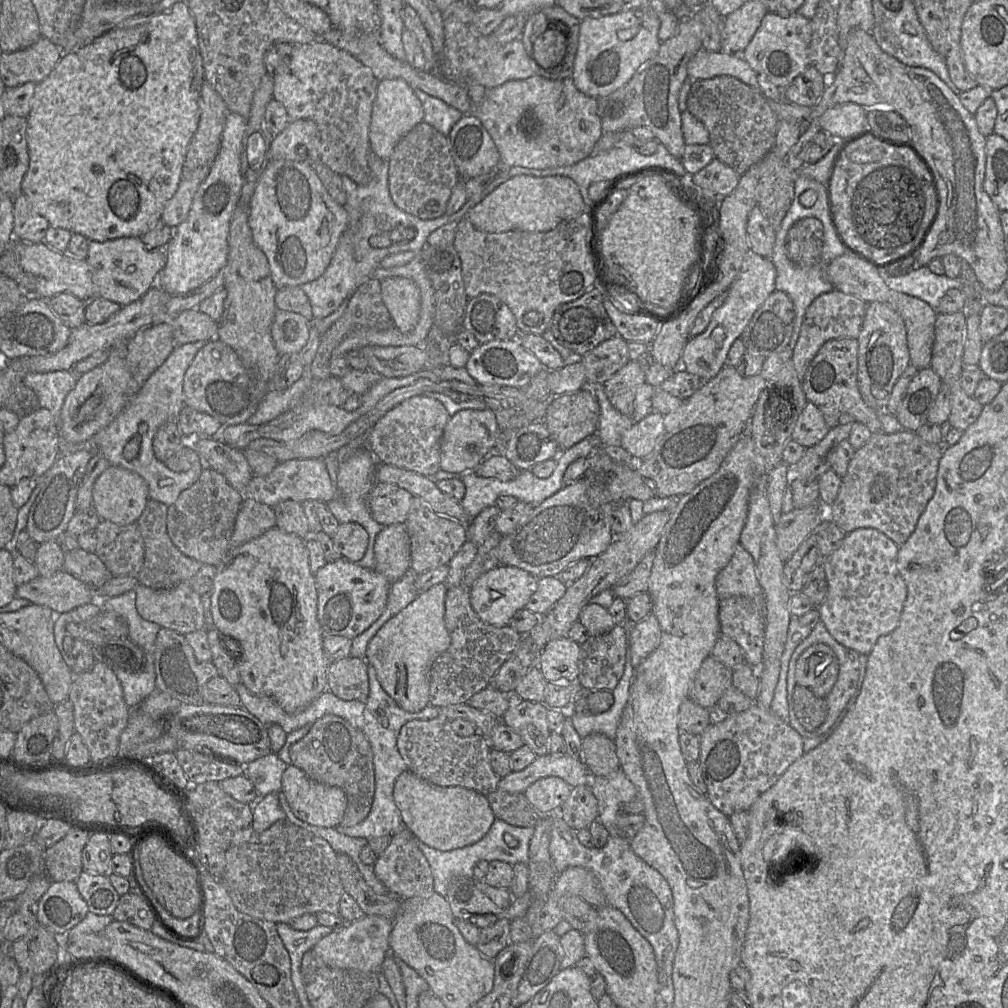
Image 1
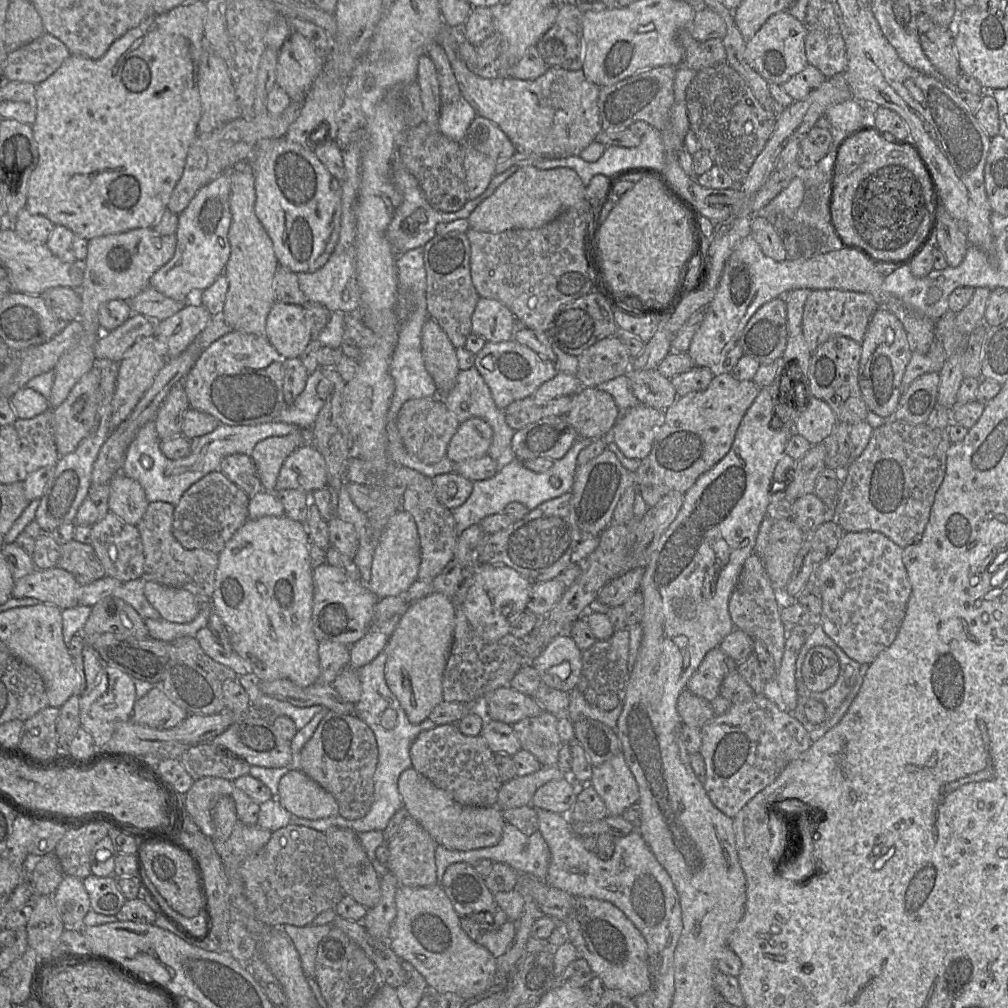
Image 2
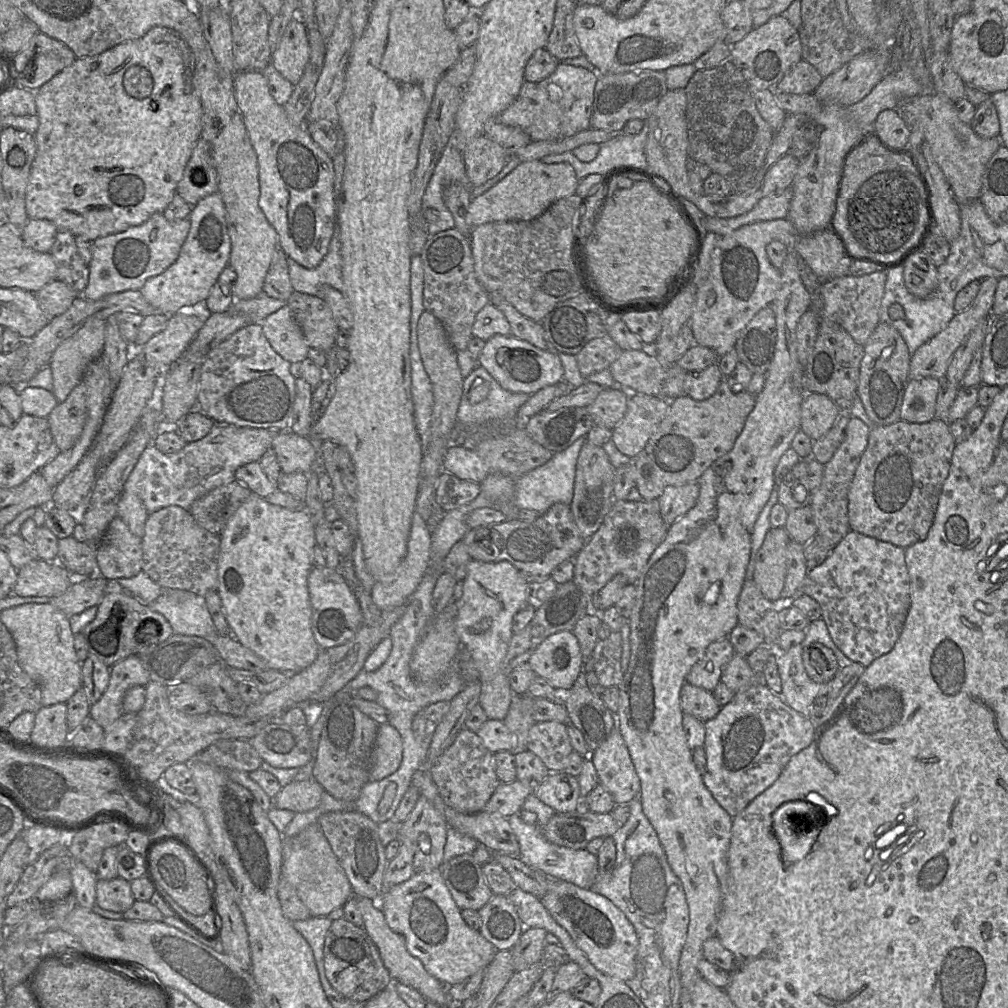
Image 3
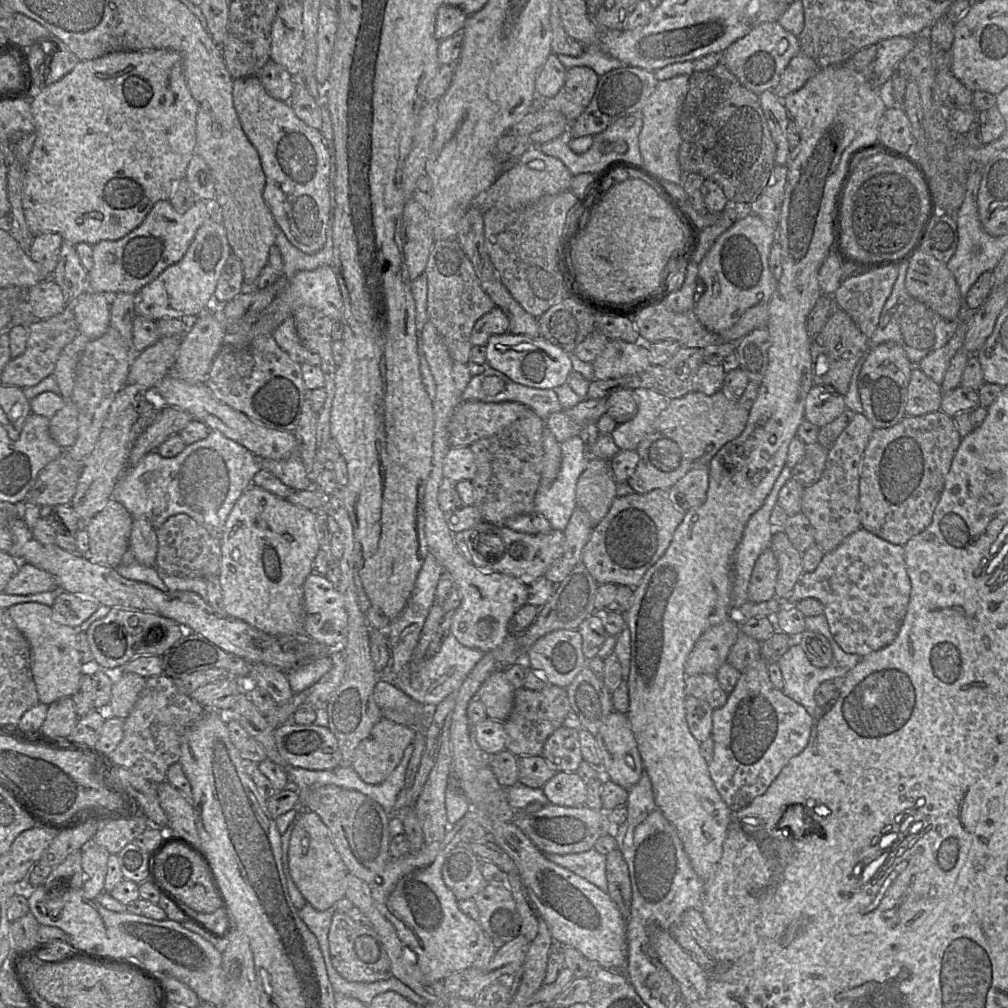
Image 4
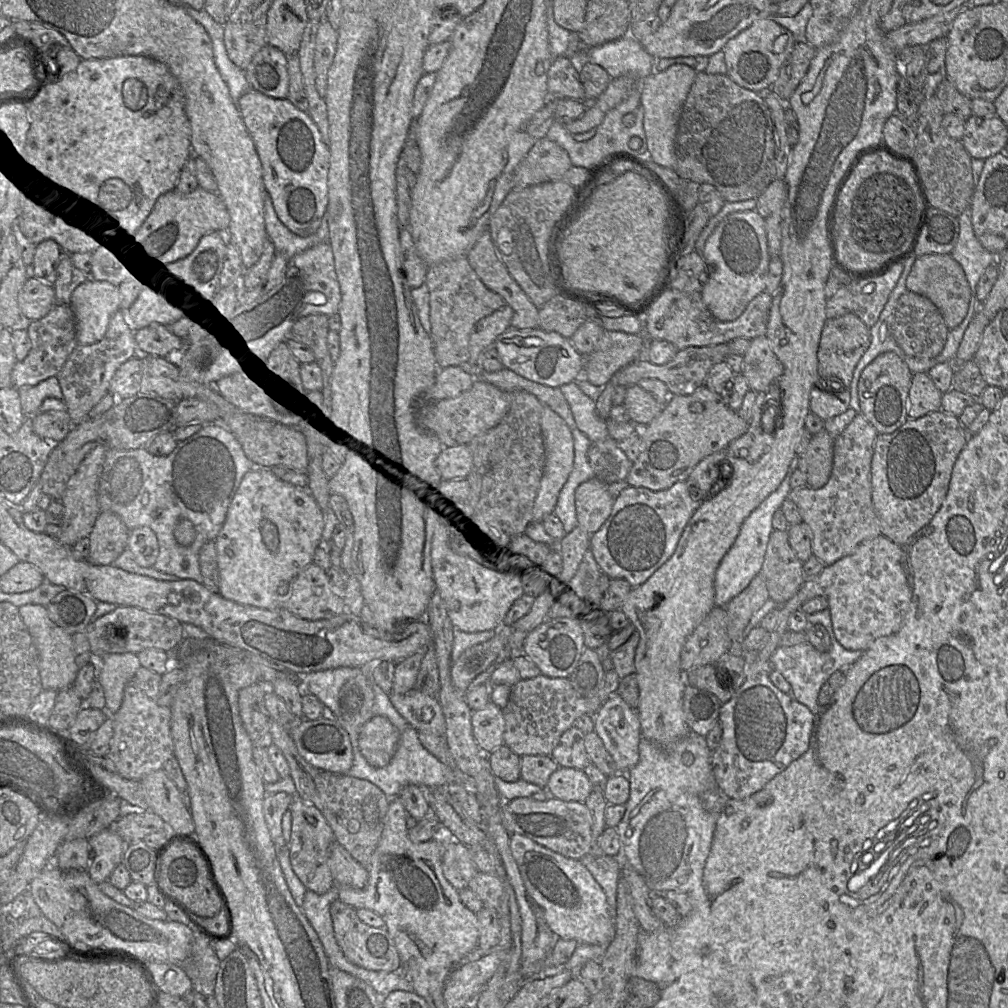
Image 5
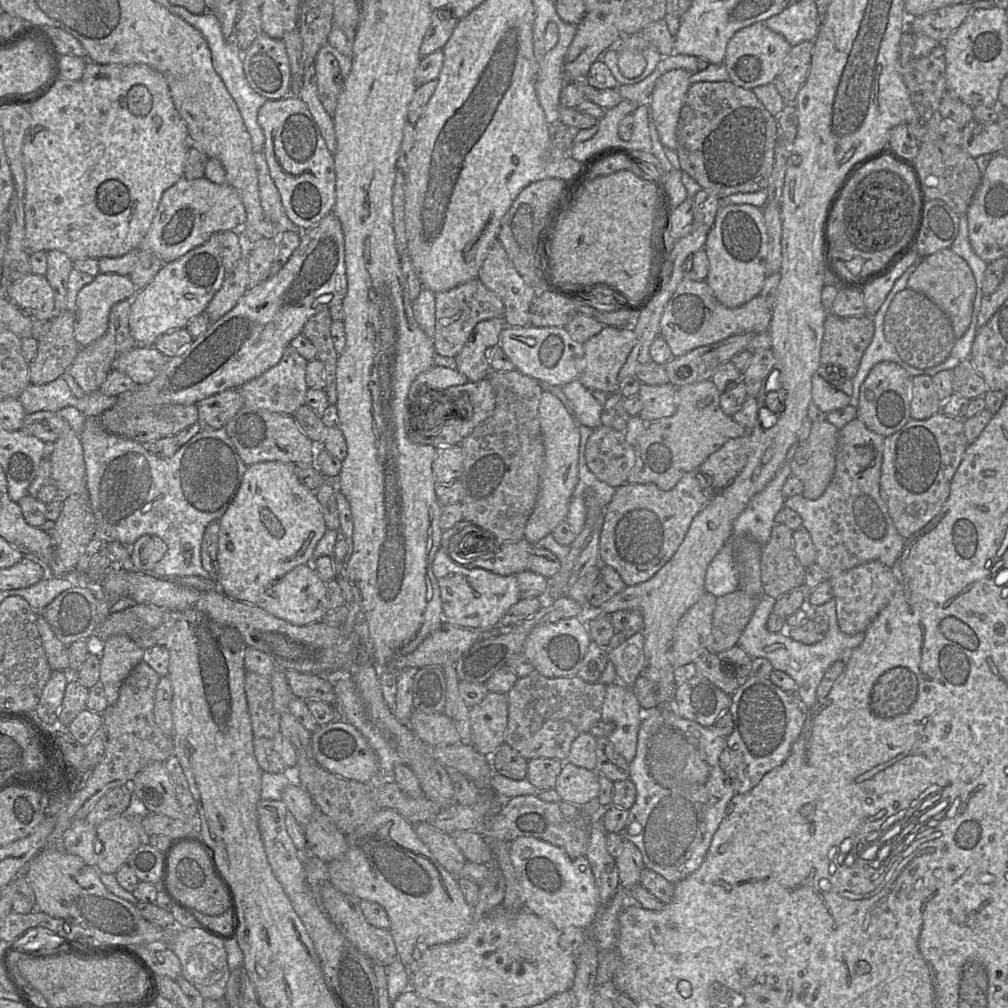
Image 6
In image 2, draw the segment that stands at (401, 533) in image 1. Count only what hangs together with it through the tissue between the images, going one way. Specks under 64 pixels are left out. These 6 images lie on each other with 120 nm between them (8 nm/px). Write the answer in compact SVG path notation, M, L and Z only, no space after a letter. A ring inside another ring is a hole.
M398 510L389 518L376 543L369 589L379 599L400 594L418 579L420 562L420 541L416 523L410 513Z

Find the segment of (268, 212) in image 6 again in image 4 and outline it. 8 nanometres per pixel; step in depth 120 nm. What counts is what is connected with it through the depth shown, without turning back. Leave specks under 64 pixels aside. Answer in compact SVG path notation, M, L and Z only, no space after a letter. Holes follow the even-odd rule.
M332 210L323 248L315 254L306 254L294 247L276 224L275 245L279 248L283 260L283 276L288 283L298 272L312 271L333 264L333 238L331 229Z

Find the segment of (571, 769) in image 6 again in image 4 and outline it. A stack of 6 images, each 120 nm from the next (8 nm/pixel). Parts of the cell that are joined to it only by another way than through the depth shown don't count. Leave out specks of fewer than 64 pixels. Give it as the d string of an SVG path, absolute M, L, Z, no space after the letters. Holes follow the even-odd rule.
M557 772L542 788L543 793L553 805L562 807L584 806L587 788L575 773Z

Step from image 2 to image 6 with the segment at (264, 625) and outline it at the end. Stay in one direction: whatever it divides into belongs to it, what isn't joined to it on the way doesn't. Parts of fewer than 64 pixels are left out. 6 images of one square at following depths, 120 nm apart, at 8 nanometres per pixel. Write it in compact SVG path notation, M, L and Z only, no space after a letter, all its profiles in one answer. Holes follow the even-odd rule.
M265 461L247 467L235 498L219 519L218 581L221 592L249 604L260 604L262 594L295 567L312 564L318 541L328 529L315 491L303 485L293 471L293 464Z

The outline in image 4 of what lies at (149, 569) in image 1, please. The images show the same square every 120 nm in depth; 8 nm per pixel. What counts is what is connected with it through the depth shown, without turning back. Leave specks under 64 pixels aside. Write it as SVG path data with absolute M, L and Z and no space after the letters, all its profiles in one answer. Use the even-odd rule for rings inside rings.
M187 514L169 517L157 530L155 568L180 578L204 578L218 575L221 561L221 540L211 535Z

